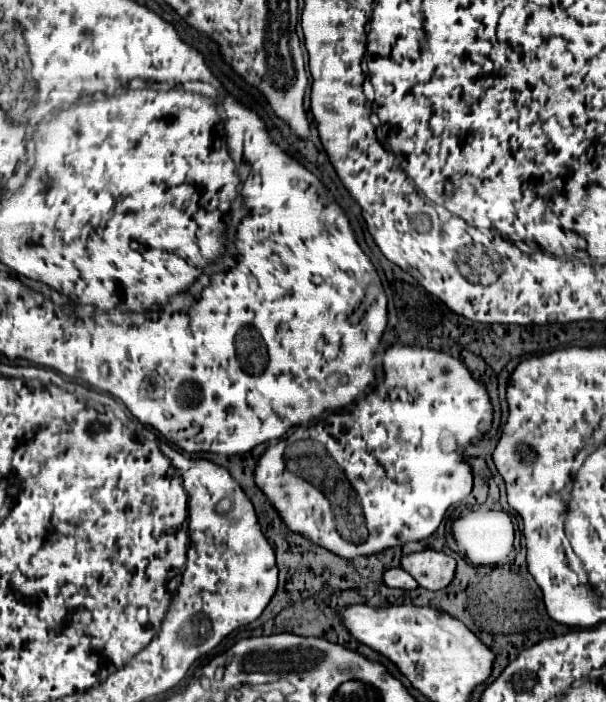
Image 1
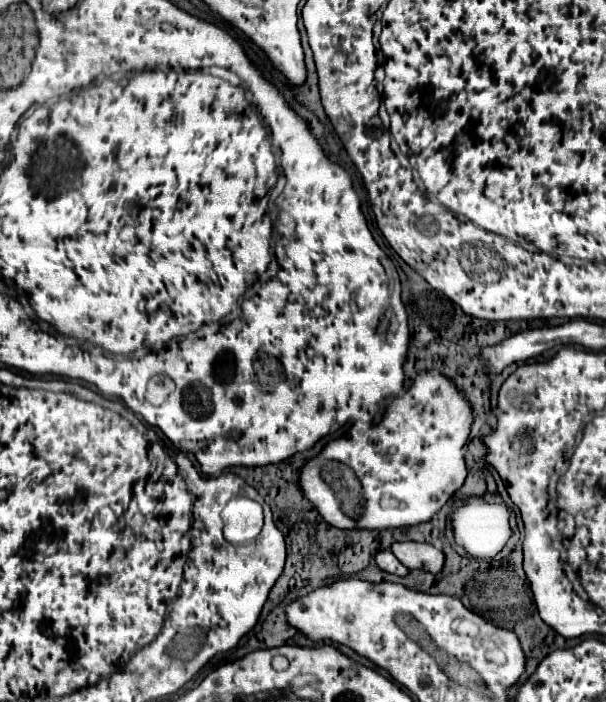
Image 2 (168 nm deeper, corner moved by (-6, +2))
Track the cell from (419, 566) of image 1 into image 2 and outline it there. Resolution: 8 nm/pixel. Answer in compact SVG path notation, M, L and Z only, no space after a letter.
M393 542L391 552L409 568L409 570L427 570L441 572L445 556L433 544L427 542Z

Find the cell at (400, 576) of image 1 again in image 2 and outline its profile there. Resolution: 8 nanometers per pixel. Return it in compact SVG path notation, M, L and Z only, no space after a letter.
M389 550L379 552L379 554L375 556L375 562L377 562L377 566L379 566L381 570L385 570L385 572L391 572L391 574L397 574L397 576L409 574L409 570L407 570L407 568L393 556L393 552L389 552Z

